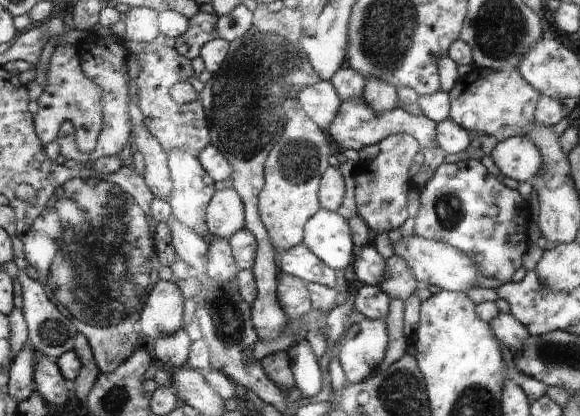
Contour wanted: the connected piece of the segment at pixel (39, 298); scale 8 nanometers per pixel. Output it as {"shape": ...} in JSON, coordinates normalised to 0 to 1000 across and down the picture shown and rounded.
{"shape":[[[38,651],[33,666],[41,695],[43,738],[41,750],[48,784],[52,786],[52,820],[62,839],[79,856],[93,856],[100,865],[114,849],[131,839],[131,815],[136,810],[136,793],[129,786],[129,774],[119,769],[81,712],[78,688],[64,671],[53,668],[47,654]]]}

